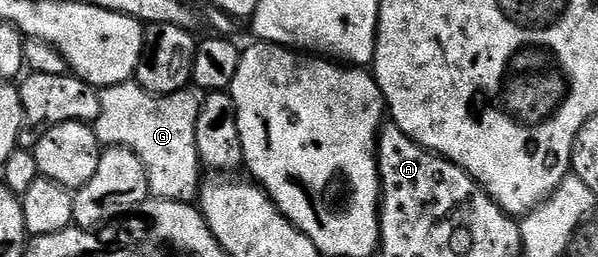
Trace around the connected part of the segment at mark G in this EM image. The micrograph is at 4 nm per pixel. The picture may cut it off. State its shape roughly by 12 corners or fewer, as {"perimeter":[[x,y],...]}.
{"perimeter":[[134,80],[100,92],[100,146],[145,163],[160,201],[194,202],[200,98]]}

